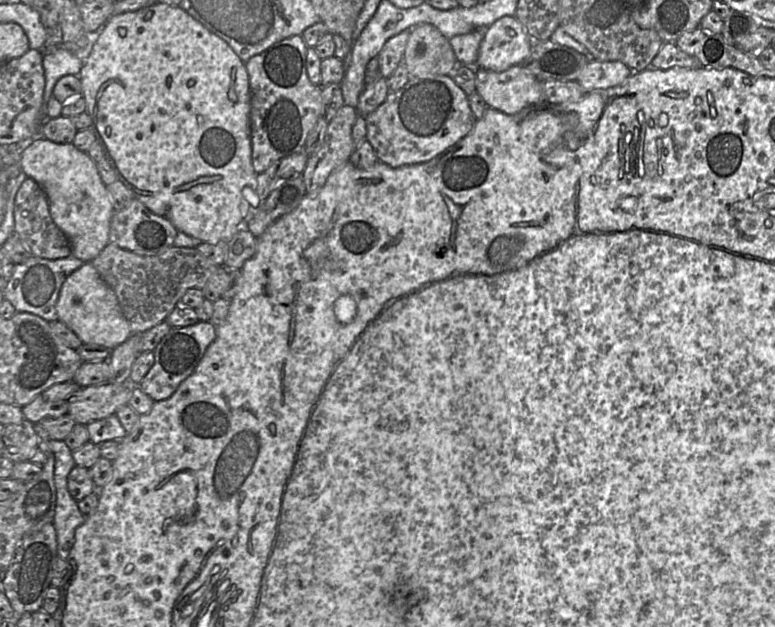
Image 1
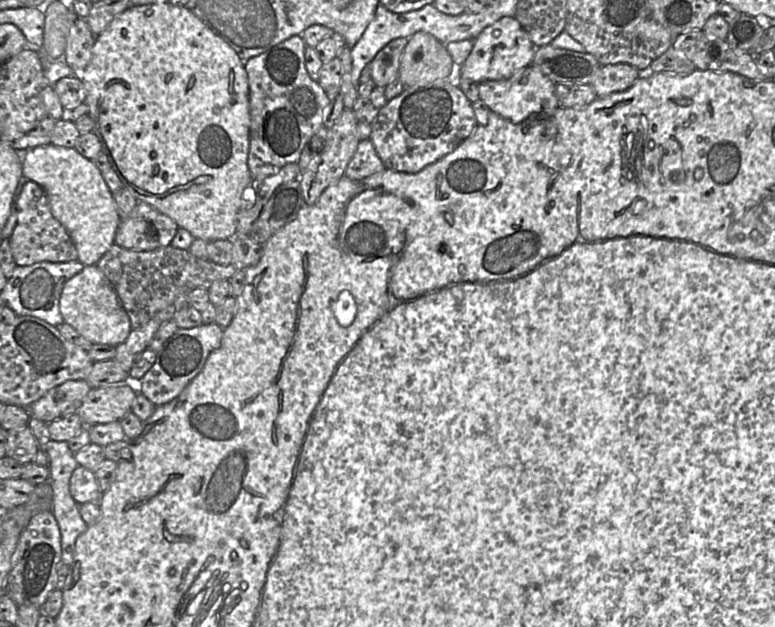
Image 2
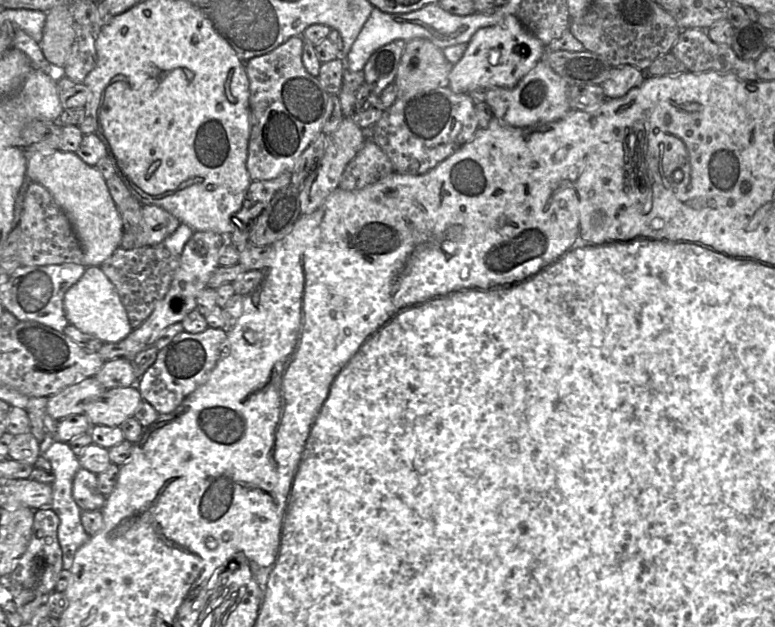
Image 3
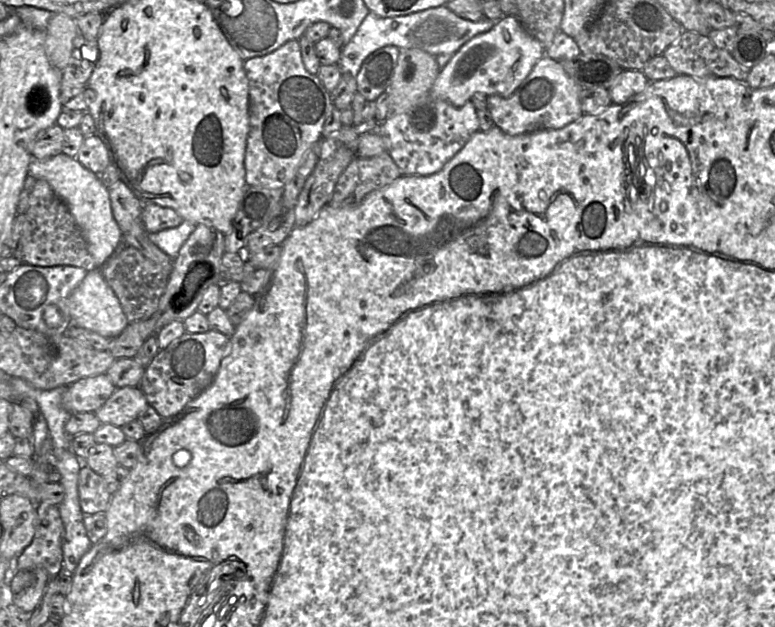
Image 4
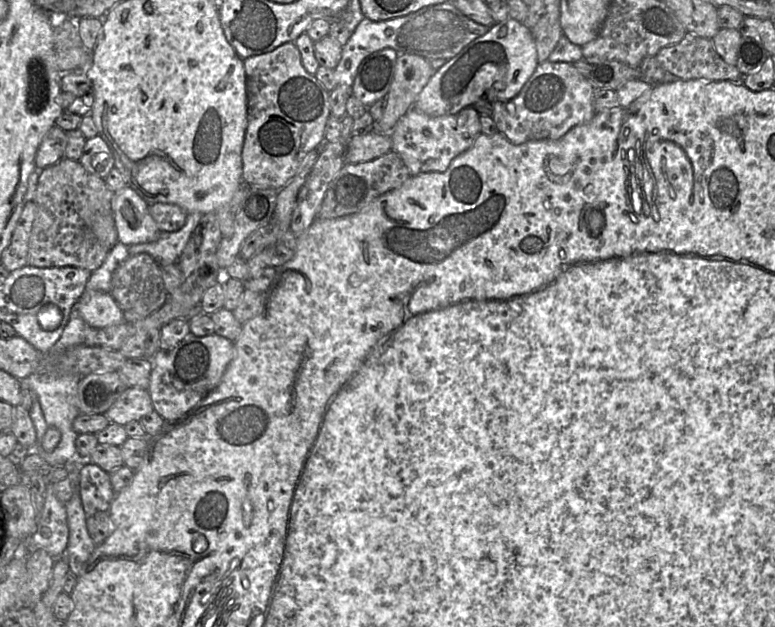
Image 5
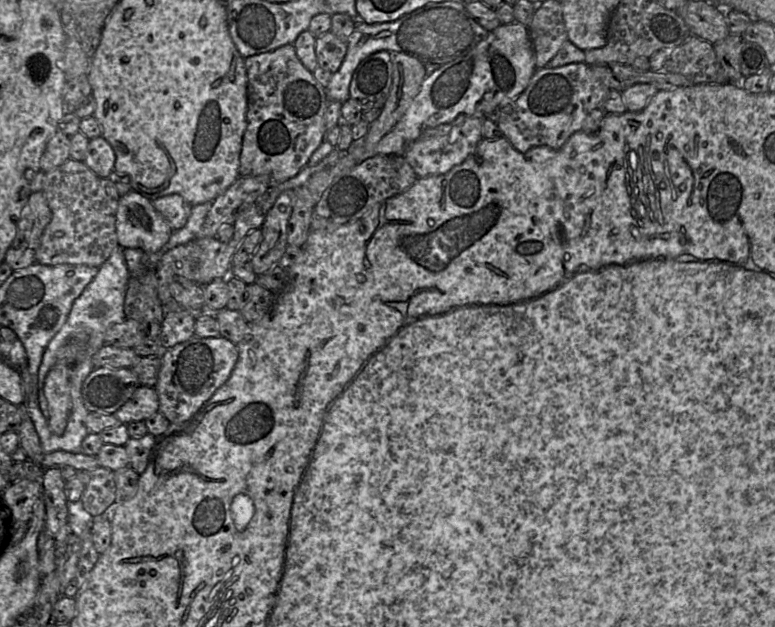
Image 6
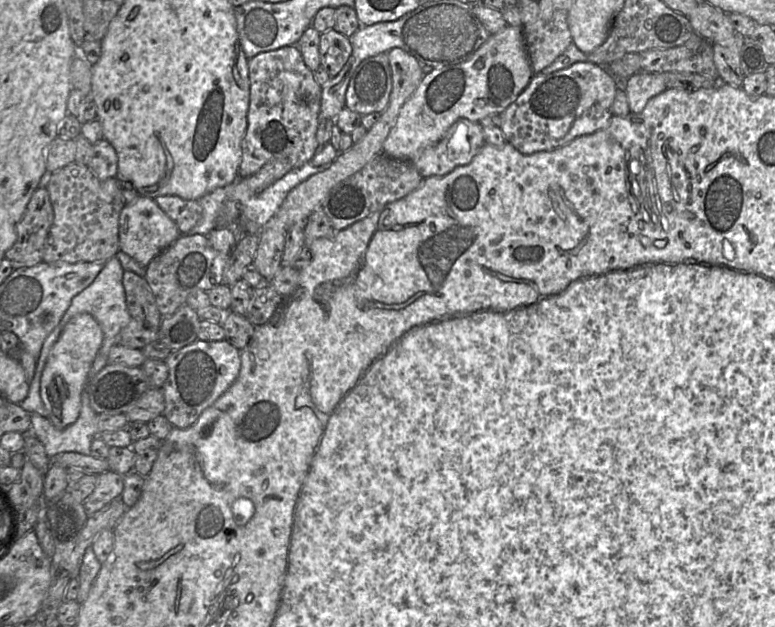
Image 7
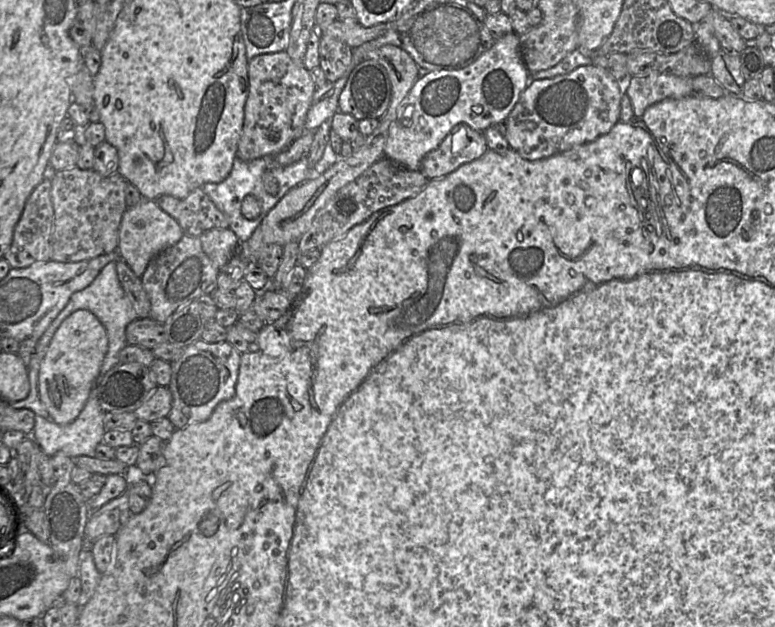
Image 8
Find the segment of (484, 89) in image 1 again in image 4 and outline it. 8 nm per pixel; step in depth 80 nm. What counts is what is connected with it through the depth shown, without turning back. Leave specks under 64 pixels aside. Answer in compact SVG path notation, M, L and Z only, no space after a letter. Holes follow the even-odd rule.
M544 55L512 95L509 97L487 96L487 109L491 113L495 127L512 136L561 129L583 115L581 107L582 89L565 72L558 60Z

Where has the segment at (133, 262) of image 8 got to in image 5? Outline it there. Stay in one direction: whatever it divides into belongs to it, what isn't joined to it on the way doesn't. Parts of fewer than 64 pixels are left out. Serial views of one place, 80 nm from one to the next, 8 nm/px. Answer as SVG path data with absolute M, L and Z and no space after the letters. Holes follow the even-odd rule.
M129 186L114 192L112 211L118 241L131 246L152 243L162 231L149 213L149 204Z

